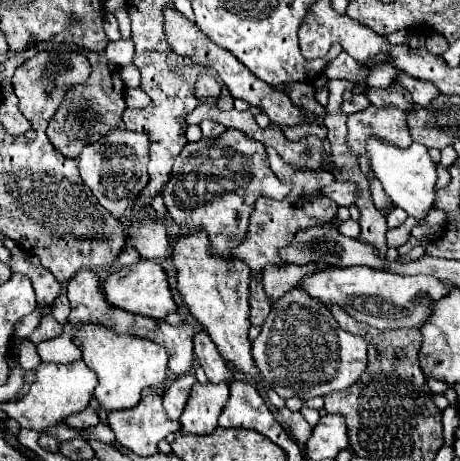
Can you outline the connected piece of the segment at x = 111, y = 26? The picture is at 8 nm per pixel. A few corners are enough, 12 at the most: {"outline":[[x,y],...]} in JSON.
{"outline":[[105,16],[105,34],[109,40],[121,38],[117,20]]}

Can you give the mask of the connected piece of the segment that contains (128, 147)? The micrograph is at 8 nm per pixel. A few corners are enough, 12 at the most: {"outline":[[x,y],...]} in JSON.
{"outline":[[117,128],[77,160],[117,220],[149,180],[145,134]]}

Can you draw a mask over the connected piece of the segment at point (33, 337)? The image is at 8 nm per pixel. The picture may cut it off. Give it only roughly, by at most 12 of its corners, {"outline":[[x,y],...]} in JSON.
{"outline":[[53,316],[41,324],[27,336],[33,344],[61,336],[63,326]]}

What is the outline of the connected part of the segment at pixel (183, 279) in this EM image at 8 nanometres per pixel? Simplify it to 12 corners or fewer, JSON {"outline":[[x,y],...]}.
{"outline":[[207,234],[173,248],[179,292],[219,354],[257,378],[249,270],[209,254]]}

